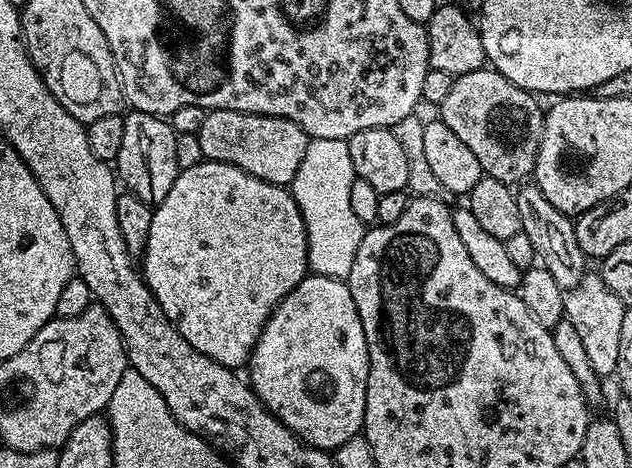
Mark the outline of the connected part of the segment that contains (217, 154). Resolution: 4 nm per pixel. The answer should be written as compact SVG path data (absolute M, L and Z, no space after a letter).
M207 111L198 134L204 160L228 163L261 181L287 187L293 181L309 136L293 121L272 115L254 115L240 111Z

